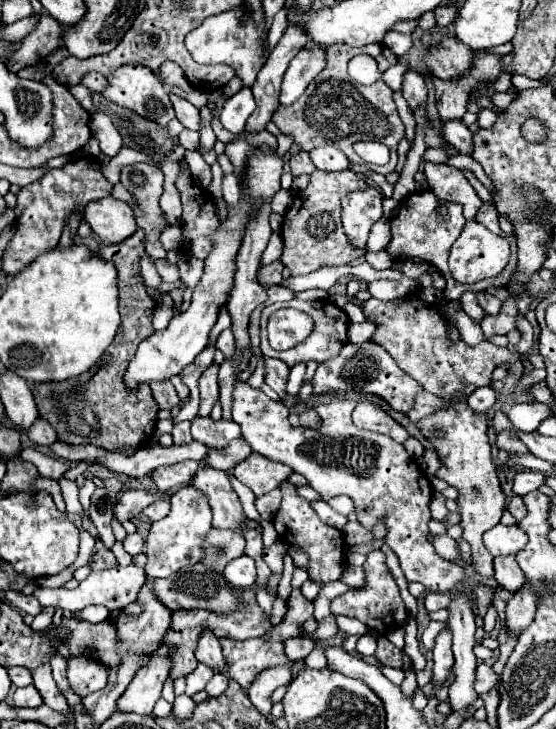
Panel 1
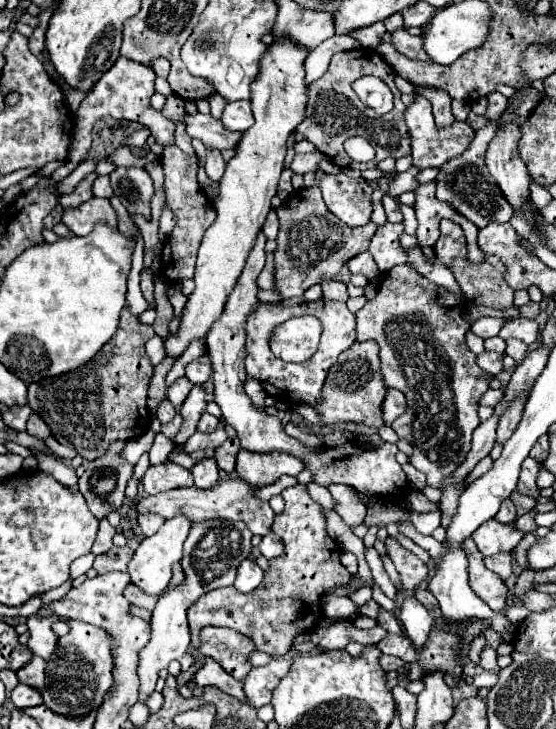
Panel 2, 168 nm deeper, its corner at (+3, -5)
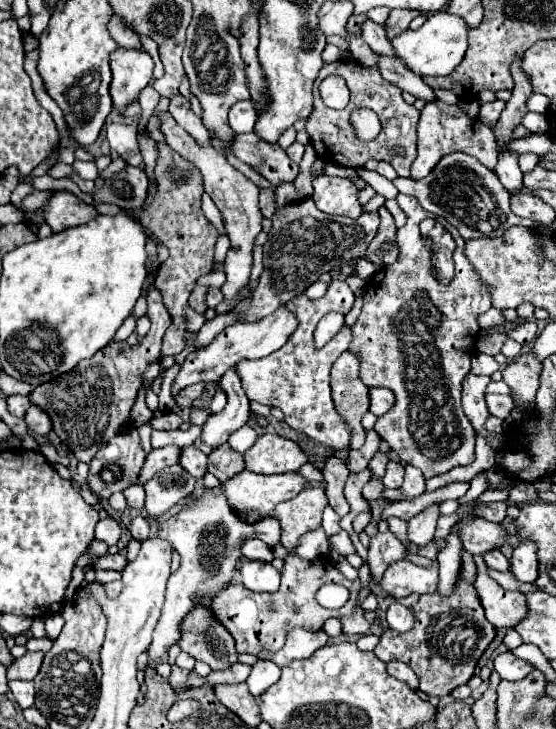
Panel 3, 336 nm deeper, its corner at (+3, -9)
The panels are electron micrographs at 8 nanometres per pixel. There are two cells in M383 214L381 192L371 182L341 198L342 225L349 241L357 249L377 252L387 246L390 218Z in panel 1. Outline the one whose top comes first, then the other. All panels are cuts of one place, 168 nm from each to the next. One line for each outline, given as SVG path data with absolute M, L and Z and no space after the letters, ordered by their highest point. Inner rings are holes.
M371 182L341 198L342 225L349 241L357 249L365 249L373 224L383 214L381 192Z
M385 216L379 218L373 224L370 234L368 236L366 251L377 252L384 250L390 240L390 218Z

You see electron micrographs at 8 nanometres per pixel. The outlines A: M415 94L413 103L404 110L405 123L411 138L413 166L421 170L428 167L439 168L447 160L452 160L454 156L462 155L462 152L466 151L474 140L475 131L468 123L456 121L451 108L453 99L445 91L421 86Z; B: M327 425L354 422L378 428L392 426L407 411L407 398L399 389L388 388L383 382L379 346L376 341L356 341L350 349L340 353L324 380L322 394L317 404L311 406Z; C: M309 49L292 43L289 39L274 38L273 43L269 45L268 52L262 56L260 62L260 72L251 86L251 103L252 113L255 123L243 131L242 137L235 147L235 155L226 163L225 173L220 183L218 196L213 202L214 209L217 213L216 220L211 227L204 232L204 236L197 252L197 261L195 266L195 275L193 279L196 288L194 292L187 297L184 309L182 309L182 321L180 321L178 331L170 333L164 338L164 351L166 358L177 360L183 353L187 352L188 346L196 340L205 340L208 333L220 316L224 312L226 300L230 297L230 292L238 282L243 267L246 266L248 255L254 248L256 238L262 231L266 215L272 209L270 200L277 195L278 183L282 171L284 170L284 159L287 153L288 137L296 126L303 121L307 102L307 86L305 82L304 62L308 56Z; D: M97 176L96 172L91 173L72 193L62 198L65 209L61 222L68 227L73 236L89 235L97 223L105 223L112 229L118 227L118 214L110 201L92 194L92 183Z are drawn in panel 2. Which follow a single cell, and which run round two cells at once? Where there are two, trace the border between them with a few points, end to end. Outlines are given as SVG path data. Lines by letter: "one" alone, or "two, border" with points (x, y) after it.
A: two, border (418, 90), (431, 104), (434, 122), (439, 128), (446, 128), (455, 120)
B: two, border (388, 388), (381, 406), (382, 421), (385, 424)
C: one
D: two, border (92, 197), (75, 207), (67, 207), (65, 209)

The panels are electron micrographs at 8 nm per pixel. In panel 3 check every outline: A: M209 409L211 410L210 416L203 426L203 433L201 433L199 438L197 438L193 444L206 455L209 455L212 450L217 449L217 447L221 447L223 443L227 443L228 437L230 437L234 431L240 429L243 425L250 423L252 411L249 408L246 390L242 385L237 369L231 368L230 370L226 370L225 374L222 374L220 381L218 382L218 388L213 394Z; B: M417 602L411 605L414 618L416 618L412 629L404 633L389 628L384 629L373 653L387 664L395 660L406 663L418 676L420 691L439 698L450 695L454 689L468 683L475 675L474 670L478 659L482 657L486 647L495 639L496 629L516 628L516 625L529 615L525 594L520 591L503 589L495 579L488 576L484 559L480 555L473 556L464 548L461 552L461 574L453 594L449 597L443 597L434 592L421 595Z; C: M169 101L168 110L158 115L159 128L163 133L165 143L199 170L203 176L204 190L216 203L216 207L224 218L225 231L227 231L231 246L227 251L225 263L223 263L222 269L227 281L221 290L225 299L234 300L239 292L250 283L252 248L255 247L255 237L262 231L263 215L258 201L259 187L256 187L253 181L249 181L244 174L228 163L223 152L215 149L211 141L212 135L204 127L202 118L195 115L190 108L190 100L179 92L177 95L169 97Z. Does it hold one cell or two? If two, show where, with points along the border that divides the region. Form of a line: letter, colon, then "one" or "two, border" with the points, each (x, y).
A: two, border (217, 388), (224, 391), (226, 402), (218, 412), (210, 414)
B: two, border (474, 556), (474, 589), (485, 618), (496, 628)
C: two, border (167, 110), (199, 142), (203, 142), (206, 139), (210, 140)

